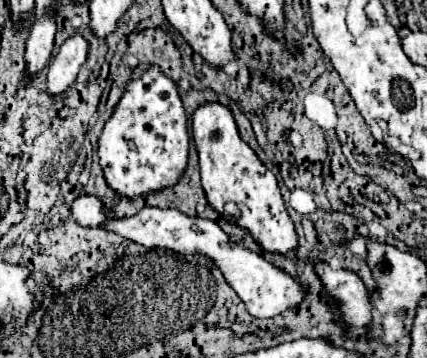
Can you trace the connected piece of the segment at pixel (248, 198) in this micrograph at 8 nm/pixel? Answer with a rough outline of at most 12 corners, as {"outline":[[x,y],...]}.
{"outline":[[218,102],[194,112],[202,188],[262,250],[296,260],[276,176]]}

